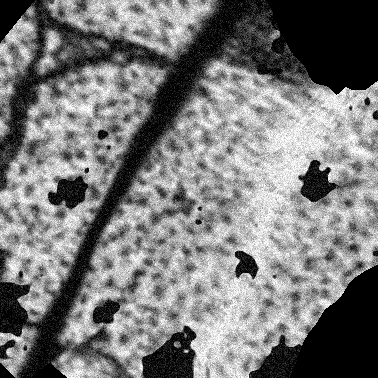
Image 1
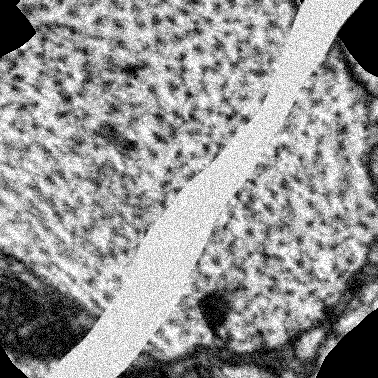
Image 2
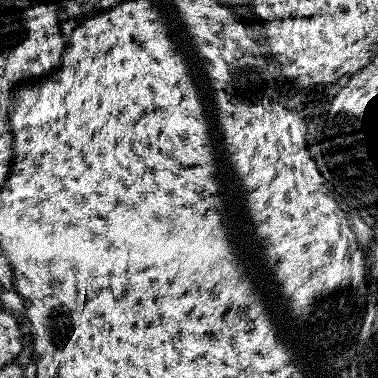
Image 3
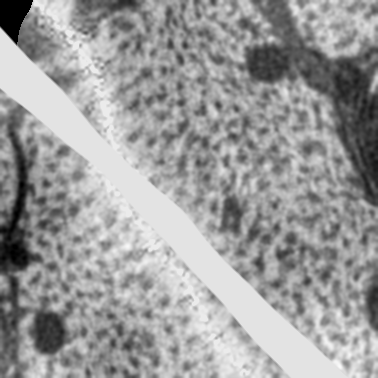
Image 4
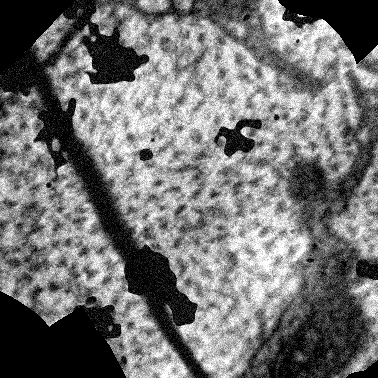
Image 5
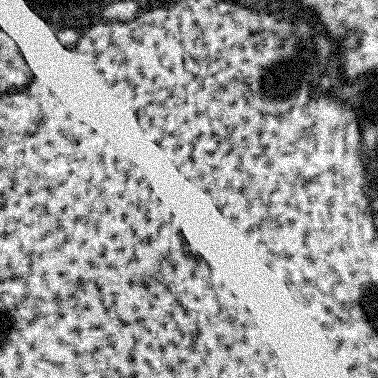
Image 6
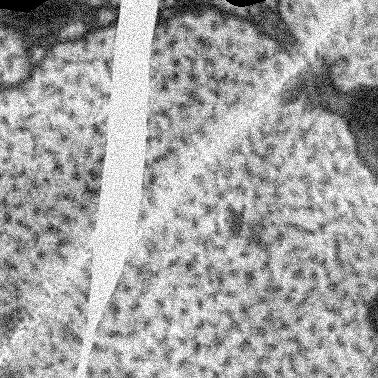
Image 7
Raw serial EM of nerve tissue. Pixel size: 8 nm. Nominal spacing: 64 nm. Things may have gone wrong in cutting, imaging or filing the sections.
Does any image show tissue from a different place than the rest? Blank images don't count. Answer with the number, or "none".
none

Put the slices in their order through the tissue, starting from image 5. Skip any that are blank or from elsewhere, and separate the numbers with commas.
5, 2, 6, 7, 3, 4, 1

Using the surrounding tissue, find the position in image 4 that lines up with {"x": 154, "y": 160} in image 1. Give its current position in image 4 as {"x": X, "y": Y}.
{"x": 254, "y": 160}

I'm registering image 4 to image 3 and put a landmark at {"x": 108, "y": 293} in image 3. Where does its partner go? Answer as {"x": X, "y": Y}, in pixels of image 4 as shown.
{"x": 82, "y": 336}

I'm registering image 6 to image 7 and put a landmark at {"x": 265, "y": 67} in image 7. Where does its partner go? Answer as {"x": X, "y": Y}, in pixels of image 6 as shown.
{"x": 262, "y": 41}

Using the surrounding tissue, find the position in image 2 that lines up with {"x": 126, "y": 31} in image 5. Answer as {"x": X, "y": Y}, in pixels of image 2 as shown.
{"x": 355, "y": 132}

